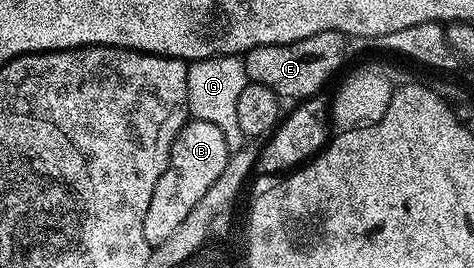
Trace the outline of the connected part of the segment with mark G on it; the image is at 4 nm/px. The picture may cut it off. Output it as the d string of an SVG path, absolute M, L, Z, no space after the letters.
M212 56L206 60L195 60L189 64L187 74L187 102L192 119L212 122L223 130L230 153L246 147L247 137L239 130L239 93L247 86L247 70L241 56Z

